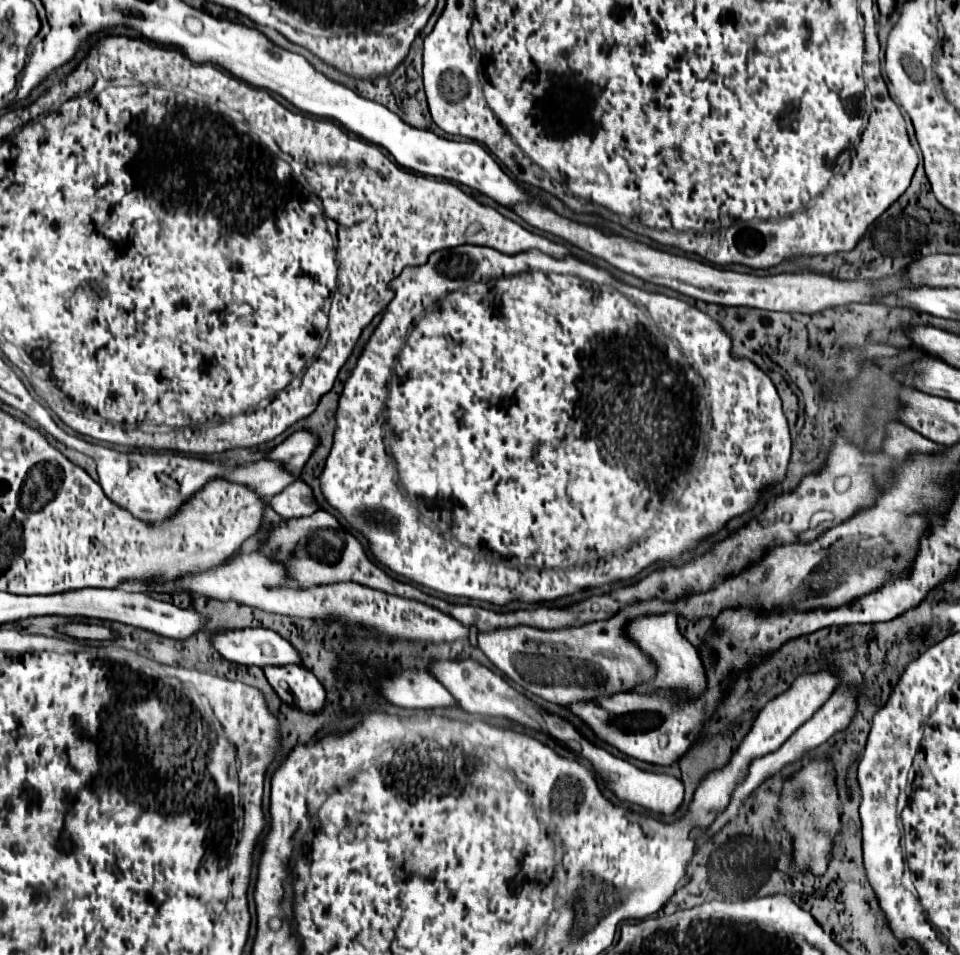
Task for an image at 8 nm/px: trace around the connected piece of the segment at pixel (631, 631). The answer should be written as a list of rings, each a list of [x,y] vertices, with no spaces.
[[[674,614],[640,618],[626,628],[626,634],[658,666],[658,676],[650,684],[634,688],[636,692],[654,692],[660,688],[678,688],[684,698],[694,698],[700,692],[704,692],[706,676],[704,676],[704,668],[702,668],[700,658],[698,658],[698,650],[680,634]]]

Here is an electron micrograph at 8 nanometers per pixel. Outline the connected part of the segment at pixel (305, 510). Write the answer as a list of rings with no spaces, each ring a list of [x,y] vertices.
[[[294,480],[292,484],[288,484],[268,504],[282,518],[300,518],[318,510],[312,498],[312,490],[302,480]]]

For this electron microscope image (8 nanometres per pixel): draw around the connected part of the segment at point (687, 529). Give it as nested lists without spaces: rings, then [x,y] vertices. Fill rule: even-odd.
[[[470,244],[430,254],[426,264],[406,268],[396,280],[392,280],[390,290],[394,292],[394,298],[388,304],[380,324],[374,330],[374,334],[364,344],[362,354],[360,354],[354,370],[350,372],[350,378],[344,382],[344,390],[340,394],[338,410],[336,410],[334,446],[332,446],[332,450],[330,450],[328,458],[326,458],[324,470],[320,474],[320,490],[322,490],[322,494],[326,498],[326,502],[346,518],[350,528],[360,532],[368,540],[368,548],[370,548],[372,556],[380,564],[390,568],[392,572],[404,576],[408,582],[426,586],[426,588],[430,588],[434,592],[446,594],[446,596],[460,596],[460,598],[468,598],[468,600],[478,600],[478,602],[490,602],[490,604],[496,604],[496,606],[506,606],[510,602],[524,602],[524,604],[552,602],[552,600],[576,594],[580,590],[600,588],[604,584],[632,580],[636,574],[640,574],[644,568],[652,566],[654,562],[674,562],[680,554],[696,550],[702,540],[706,540],[708,536],[720,532],[732,518],[736,518],[736,516],[740,516],[744,512],[750,512],[756,506],[756,502],[758,502],[758,498],[760,498],[764,488],[780,484],[786,478],[790,452],[792,452],[792,440],[790,440],[788,420],[786,420],[786,416],[782,412],[782,402],[780,402],[780,396],[776,392],[776,386],[772,384],[768,374],[764,370],[760,370],[752,360],[736,358],[732,354],[732,338],[730,338],[730,334],[714,318],[710,318],[706,312],[703,313],[696,306],[688,304],[688,302],[675,297],[664,296],[664,294],[644,292],[642,288],[620,282],[605,269],[593,266],[572,256],[556,260],[556,258],[552,258],[552,256],[540,252],[540,250],[528,250],[528,252],[520,252],[516,256],[508,256],[508,254],[496,252],[494,248],[488,248],[488,246],[470,246]],[[390,458],[396,462],[396,470],[390,472],[388,478],[374,476],[372,480],[374,480],[374,486],[378,486],[376,488],[378,492],[370,492],[368,494],[370,500],[376,498],[376,494],[378,494],[378,498],[380,498],[378,502],[384,502],[380,506],[382,512],[352,512],[352,490],[360,492],[360,480],[362,480],[360,478],[360,464],[390,464]],[[410,496],[418,498],[420,506],[412,504]]]

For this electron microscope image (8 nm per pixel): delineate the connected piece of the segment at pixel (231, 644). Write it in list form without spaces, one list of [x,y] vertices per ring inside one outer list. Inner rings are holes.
[[[266,628],[222,630],[212,636],[212,646],[220,656],[244,666],[286,666],[300,664],[300,656],[280,634]]]

